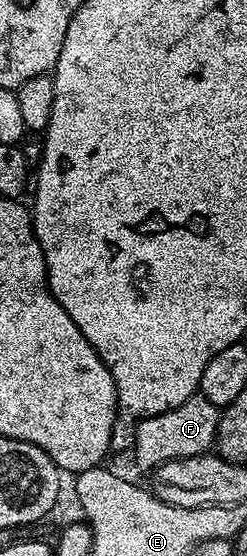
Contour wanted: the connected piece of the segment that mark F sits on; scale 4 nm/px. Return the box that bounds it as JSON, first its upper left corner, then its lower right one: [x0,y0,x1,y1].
[131,393,220,471]

